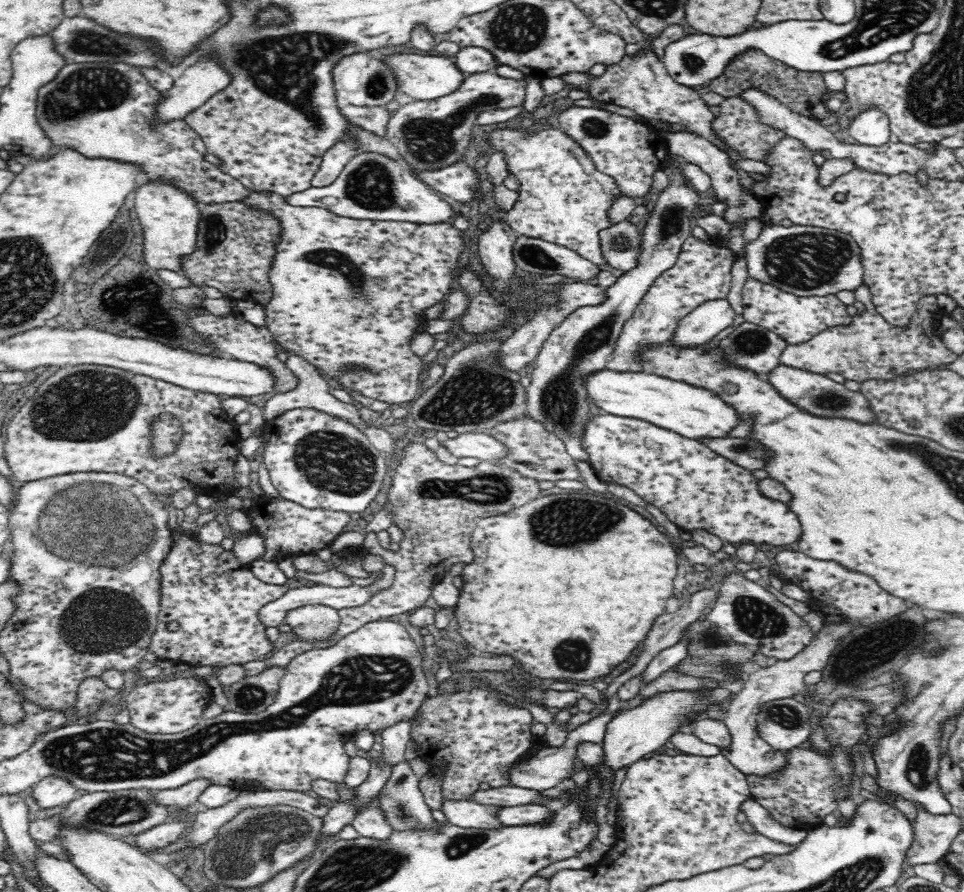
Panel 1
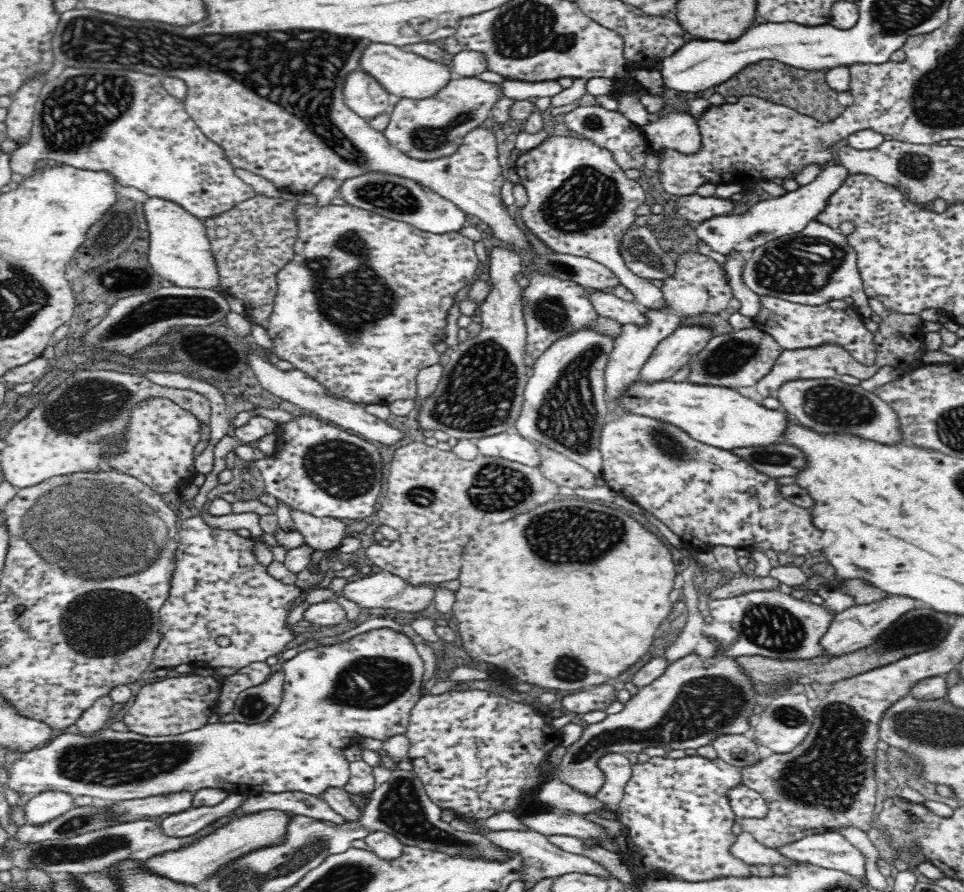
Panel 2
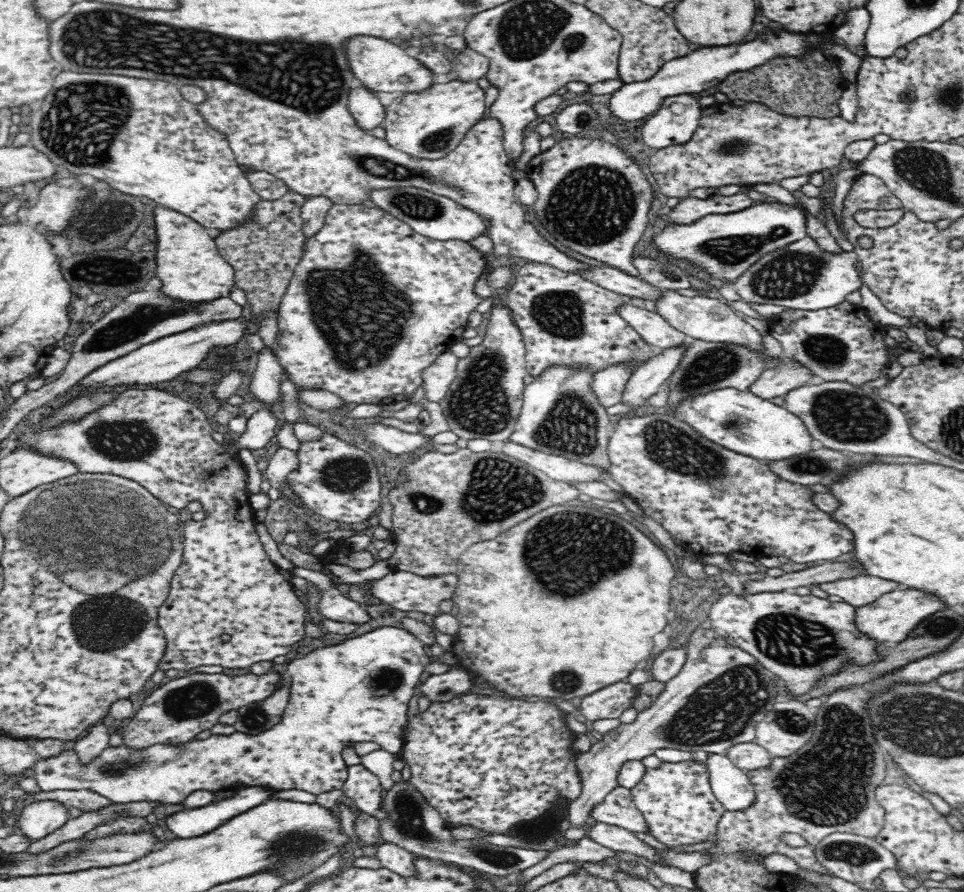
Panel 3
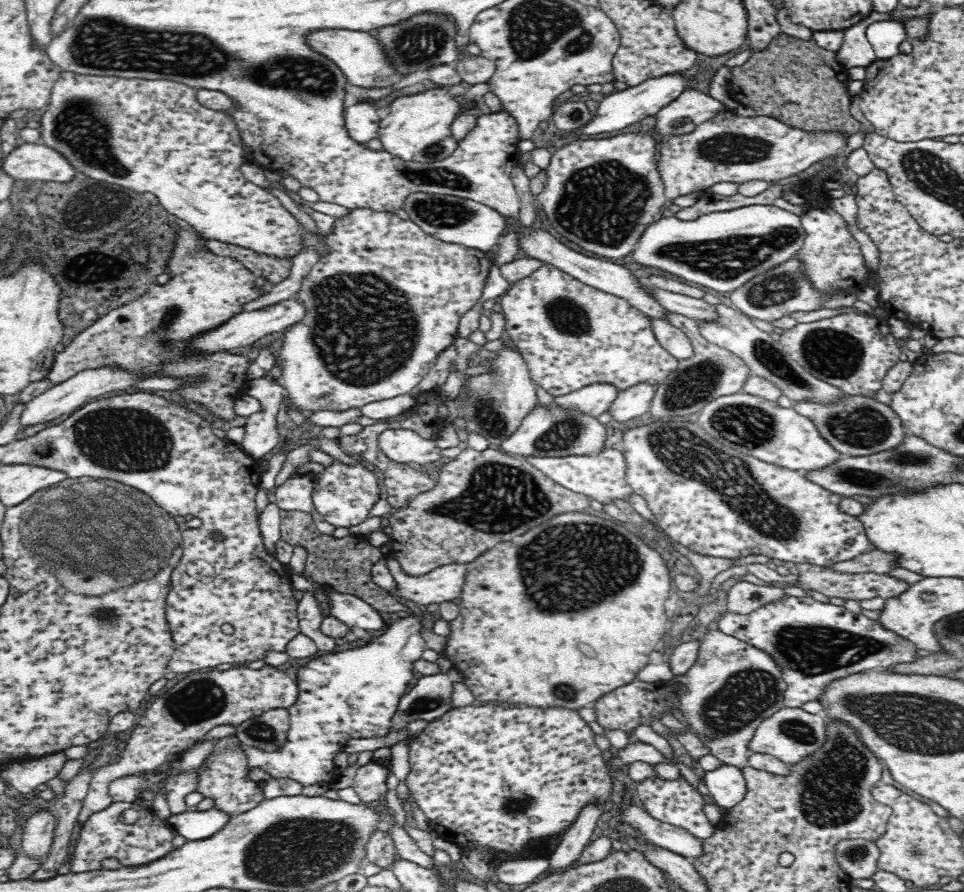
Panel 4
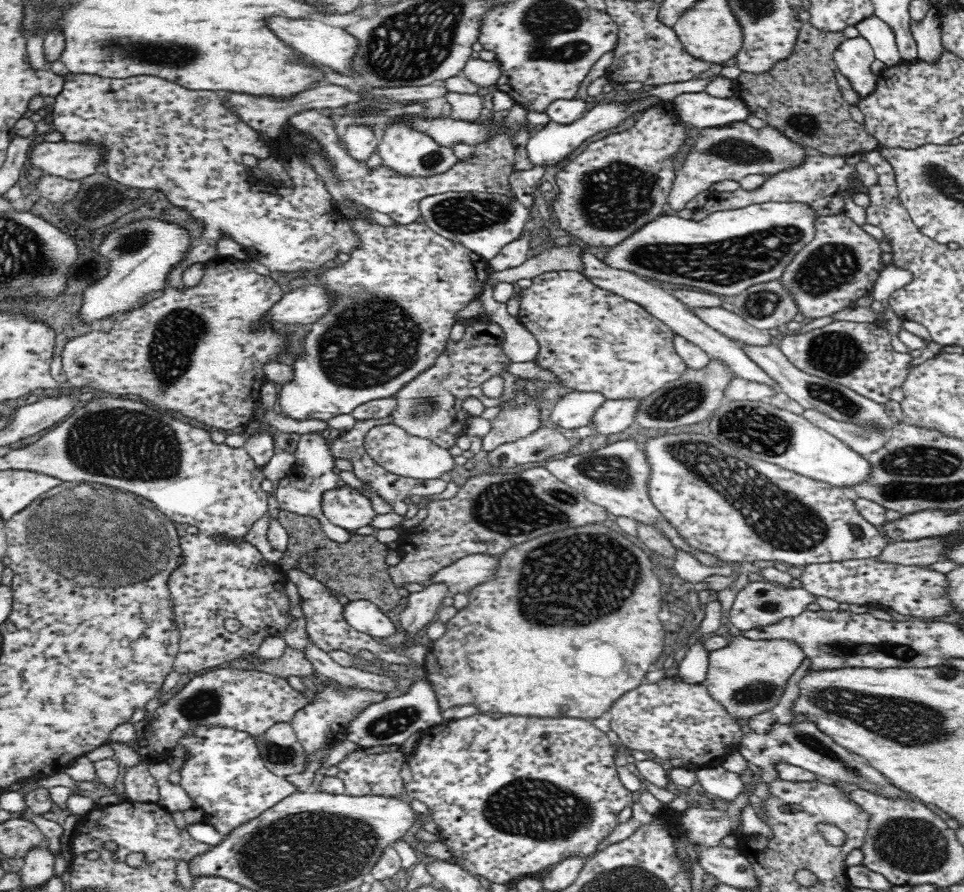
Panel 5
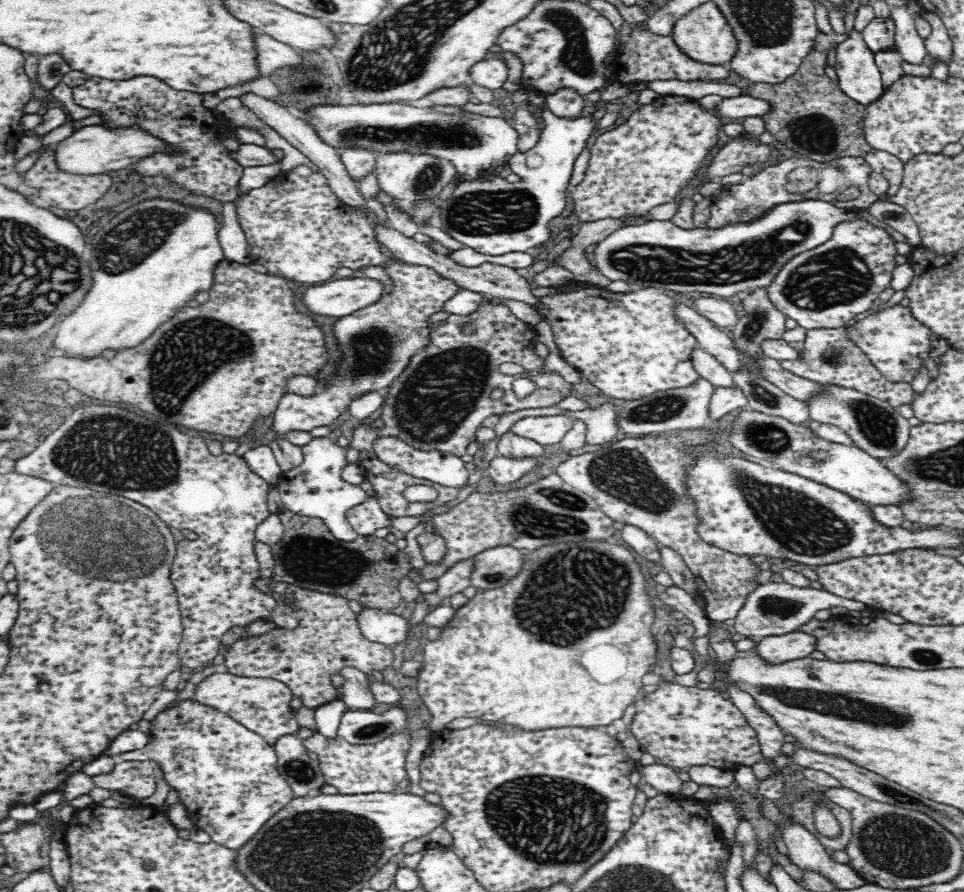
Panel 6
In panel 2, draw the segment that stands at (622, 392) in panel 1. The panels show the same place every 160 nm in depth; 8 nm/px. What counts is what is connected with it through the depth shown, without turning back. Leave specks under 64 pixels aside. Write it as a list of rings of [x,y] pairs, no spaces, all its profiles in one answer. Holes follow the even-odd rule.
[[[670,379],[654,383],[638,380],[615,400],[626,414],[638,414],[666,422],[680,428],[698,442],[729,451],[744,446],[776,444],[781,442],[786,430],[785,412],[768,410],[730,387],[700,385],[689,381],[672,382]]]

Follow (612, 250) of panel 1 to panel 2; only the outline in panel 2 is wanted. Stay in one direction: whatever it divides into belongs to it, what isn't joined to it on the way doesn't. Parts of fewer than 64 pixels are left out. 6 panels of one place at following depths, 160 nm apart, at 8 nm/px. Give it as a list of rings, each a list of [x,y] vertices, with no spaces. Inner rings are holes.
[[[646,226],[626,228],[618,250],[624,265],[636,276],[664,280],[676,270],[674,260],[660,248],[658,240]]]

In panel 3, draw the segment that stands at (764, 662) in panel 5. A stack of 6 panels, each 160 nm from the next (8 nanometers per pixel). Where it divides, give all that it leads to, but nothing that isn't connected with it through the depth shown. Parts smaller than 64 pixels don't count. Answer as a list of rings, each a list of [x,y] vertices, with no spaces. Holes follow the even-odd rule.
[[[697,624],[687,642],[684,666],[674,678],[664,682],[664,688],[658,695],[650,696],[650,705],[636,710],[636,718],[632,722],[620,722],[616,728],[602,734],[602,738],[592,743],[588,751],[575,754],[574,765],[582,790],[574,810],[568,814],[572,827],[580,829],[589,820],[587,810],[592,810],[592,806],[602,802],[617,787],[616,776],[626,760],[641,761],[661,748],[691,753],[704,750],[724,755],[728,746],[736,742],[755,740],[757,724],[772,710],[772,704],[780,699],[772,681],[774,674],[740,648],[736,658],[728,664],[708,664],[702,656],[704,648],[712,640],[713,628]]]

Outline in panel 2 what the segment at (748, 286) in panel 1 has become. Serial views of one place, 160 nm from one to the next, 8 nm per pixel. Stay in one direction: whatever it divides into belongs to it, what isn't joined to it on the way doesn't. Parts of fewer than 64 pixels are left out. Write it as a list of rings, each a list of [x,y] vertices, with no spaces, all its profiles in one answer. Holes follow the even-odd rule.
[[[758,294],[758,300],[760,304],[759,312],[753,317],[753,320],[760,330],[771,334],[782,349],[806,349],[826,343],[836,343],[843,346],[859,364],[863,366],[873,366],[875,364],[876,345],[874,345],[874,339],[872,339],[872,332],[862,325],[862,316],[854,304],[847,304],[843,299],[840,299],[824,302],[824,304],[818,306],[810,306],[766,294]]]

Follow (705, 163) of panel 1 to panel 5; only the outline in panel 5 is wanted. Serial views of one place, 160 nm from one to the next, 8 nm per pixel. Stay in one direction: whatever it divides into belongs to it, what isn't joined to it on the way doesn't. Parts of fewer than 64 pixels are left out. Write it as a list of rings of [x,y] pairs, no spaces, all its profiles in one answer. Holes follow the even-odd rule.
[[[705,90],[677,95],[670,105],[676,117],[689,128],[726,126],[745,121],[751,114],[748,106],[737,96],[716,98]]]

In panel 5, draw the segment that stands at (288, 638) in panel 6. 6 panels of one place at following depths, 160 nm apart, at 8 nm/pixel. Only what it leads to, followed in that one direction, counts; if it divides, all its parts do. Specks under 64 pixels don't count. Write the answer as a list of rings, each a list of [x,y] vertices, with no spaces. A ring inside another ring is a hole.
[[[292,566],[290,570],[286,571],[285,575],[287,580],[292,581],[298,587],[300,605],[306,618],[306,631],[308,632],[308,637],[314,641],[316,646],[319,646],[326,652],[330,652],[330,650],[344,650],[344,652],[348,652],[353,658],[358,658],[358,652],[360,652],[360,650],[370,650],[374,657],[381,658],[388,665],[392,663],[403,667],[406,665],[406,660],[408,660],[406,654],[400,655],[390,650],[388,646],[378,642],[376,638],[353,630],[352,626],[344,620],[342,614],[344,605],[342,605],[336,597],[330,595],[328,593],[329,589],[321,582],[318,582],[316,578],[308,576],[308,574],[301,568],[298,568],[298,566]],[[286,647],[281,658],[262,660],[262,664],[256,664],[256,670],[276,676],[308,676],[315,668],[306,660],[302,651]]]

